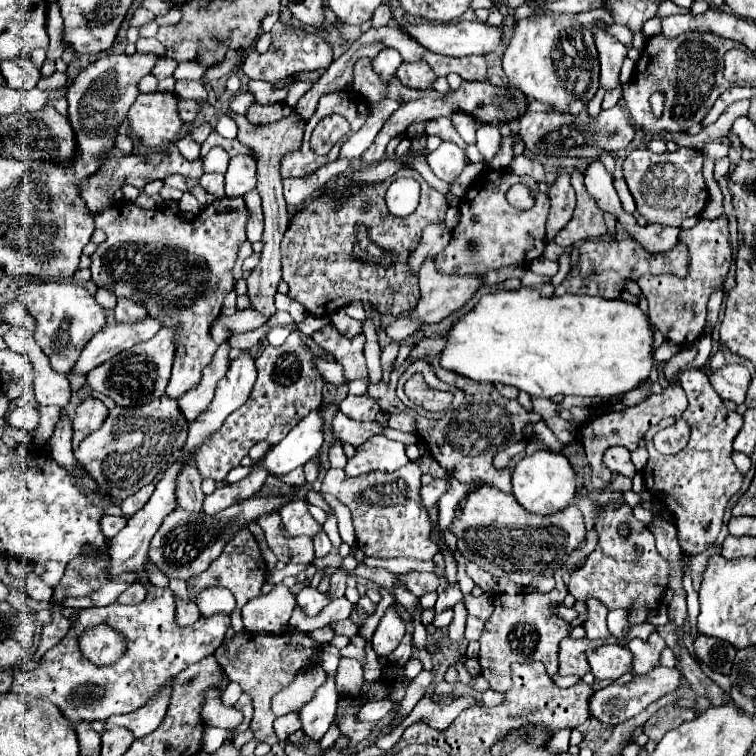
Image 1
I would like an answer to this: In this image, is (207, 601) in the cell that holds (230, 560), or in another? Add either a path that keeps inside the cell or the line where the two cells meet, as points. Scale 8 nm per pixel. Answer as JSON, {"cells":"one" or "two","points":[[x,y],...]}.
{"cells":"two","points":[[196,595],[212,586],[227,588],[236,598],[236,608],[234,608],[230,615]]}

